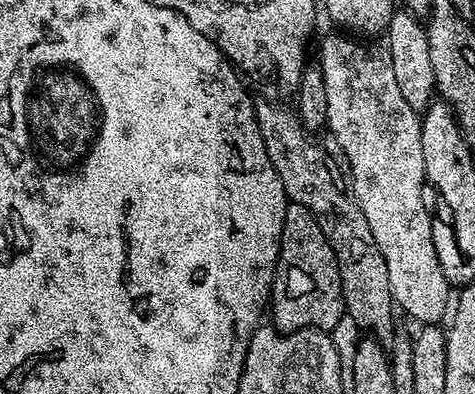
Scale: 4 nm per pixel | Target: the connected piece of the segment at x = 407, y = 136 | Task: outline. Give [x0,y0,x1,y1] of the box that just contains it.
[318,33,450,324]

